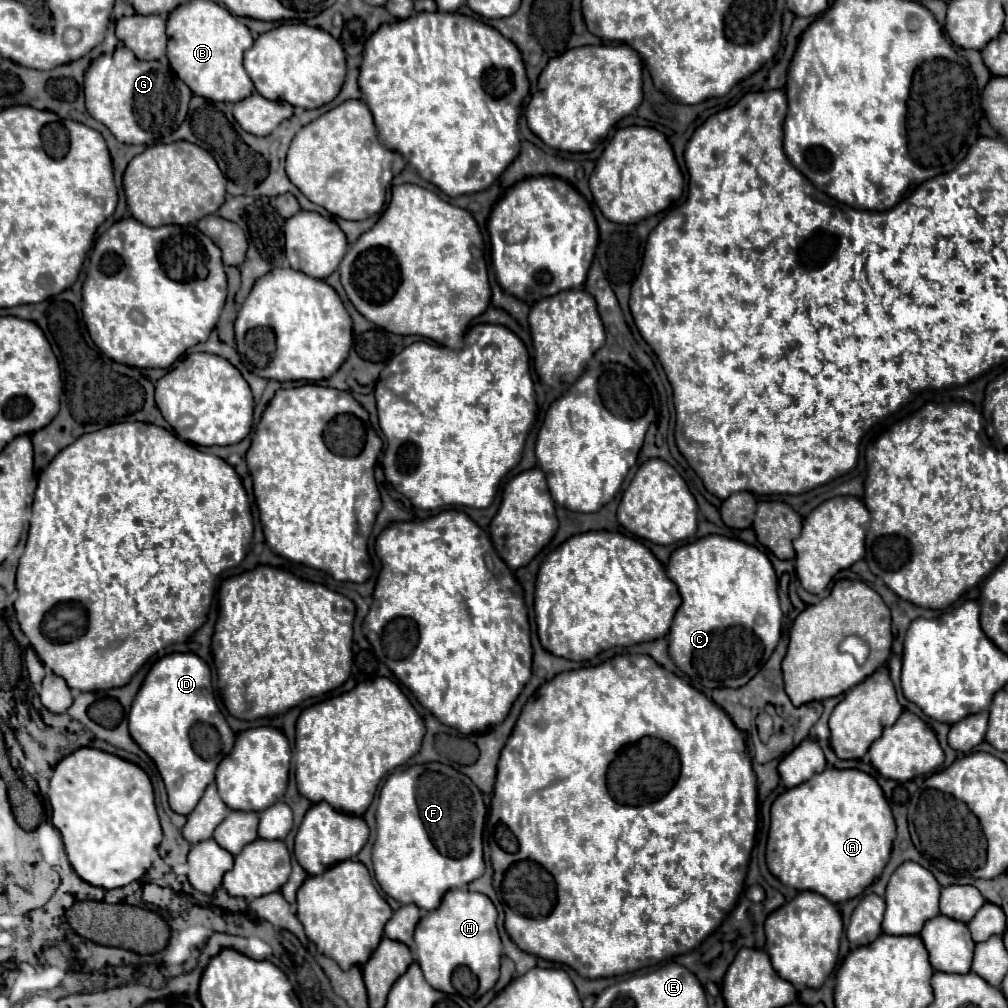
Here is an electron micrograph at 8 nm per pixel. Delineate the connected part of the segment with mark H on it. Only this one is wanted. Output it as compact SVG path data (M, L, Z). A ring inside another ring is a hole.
M447 890L441 898L439 908L427 912L417 928L415 928L415 956L417 962L423 970L425 980L439 992L445 994L453 994L455 990L463 996L483 996L487 990L491 990L495 986L495 982L499 980L499 964L501 964L501 938L497 932L497 908L493 906L493 902L479 892L471 892L471 890ZM457 966L467 966L471 972L457 972Z

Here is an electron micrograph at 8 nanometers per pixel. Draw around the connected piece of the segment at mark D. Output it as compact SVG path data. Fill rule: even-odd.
M191 652L167 654L151 666L133 700L129 732L155 760L169 794L169 806L177 814L189 814L195 808L205 788L213 782L217 764L235 740L235 732L215 704L209 666Z

